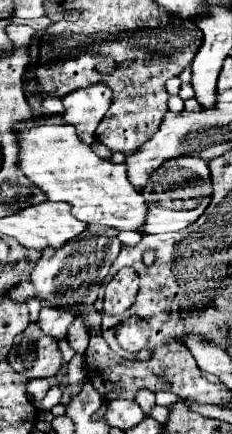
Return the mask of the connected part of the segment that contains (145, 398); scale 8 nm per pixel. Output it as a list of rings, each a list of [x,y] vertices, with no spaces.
[[[140,389],[140,391],[136,393],[134,401],[144,409],[144,413],[146,413],[146,415],[150,415],[150,411],[148,411],[148,409],[152,409],[152,405],[156,403],[156,401],[154,401],[154,393],[152,393],[152,391],[148,391],[148,389]]]

